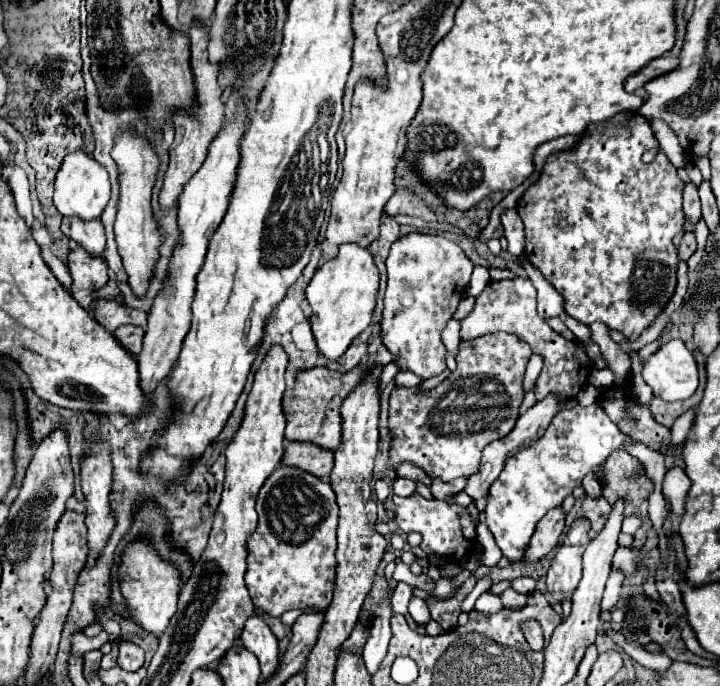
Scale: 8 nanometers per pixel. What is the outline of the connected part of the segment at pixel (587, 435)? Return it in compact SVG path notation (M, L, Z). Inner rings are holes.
M591 404L587 408L575 406L571 410L559 412L549 424L547 432L533 446L509 456L505 470L493 482L489 490L487 508L485 508L485 516L487 516L485 522L497 546L501 548L503 556L509 560L509 564L523 560L525 548L529 546L535 526L547 514L547 510L551 510L553 506L561 506L565 496L569 496L577 486L581 486L583 476L595 470L599 464L603 464L619 448L627 450L633 458L645 464L647 478L655 485L654 491L648 497L648 514L653 527L660 535L658 545L661 551L660 557L668 558L667 539L662 532L663 523L667 517L662 494L663 478L665 478L663 458L643 442L631 440L625 434L621 434L617 424L609 420L605 410L597 404Z

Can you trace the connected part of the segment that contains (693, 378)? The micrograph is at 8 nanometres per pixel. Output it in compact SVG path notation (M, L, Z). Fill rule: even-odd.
M681 340L661 346L643 366L643 378L653 394L667 402L691 398L699 384L695 358Z

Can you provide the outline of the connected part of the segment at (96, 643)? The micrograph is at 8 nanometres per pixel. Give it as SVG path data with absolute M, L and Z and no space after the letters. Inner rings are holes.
M102 631L93 638L87 638L87 636L81 632L81 634L73 636L73 654L75 654L75 656L83 656L87 650L97 650L97 648L101 648L105 643L113 643L121 637L122 634L115 636Z

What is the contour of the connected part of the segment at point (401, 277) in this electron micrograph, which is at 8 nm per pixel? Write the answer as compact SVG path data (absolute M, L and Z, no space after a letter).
M411 232L391 246L387 258L389 280L385 290L381 334L387 350L399 356L397 364L401 370L411 370L421 378L431 378L445 370L447 350L441 342L441 330L457 310L471 272L471 260L455 242L443 236Z

